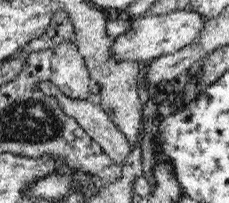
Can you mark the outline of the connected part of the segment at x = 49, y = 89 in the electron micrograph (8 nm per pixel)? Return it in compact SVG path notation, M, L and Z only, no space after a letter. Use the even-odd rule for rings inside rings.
M51 81L41 82L40 88L47 95L56 97L66 114L74 117L80 126L99 144L113 163L123 165L129 157L131 145L125 134L117 129L99 102L71 99L57 89Z

